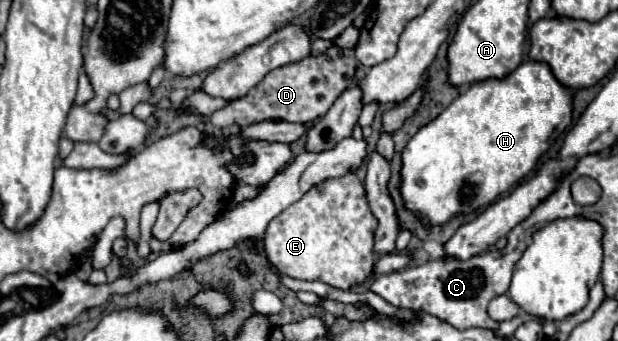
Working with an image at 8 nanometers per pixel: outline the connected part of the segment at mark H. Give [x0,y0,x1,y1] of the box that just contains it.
[402,60,572,224]

